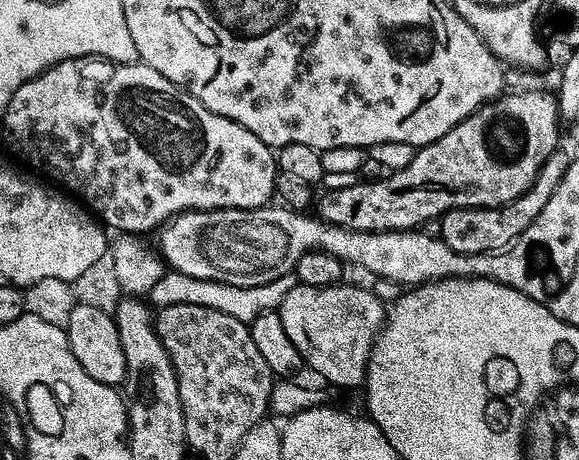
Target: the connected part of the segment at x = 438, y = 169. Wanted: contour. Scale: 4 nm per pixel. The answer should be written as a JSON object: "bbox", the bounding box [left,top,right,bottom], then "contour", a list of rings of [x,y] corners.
{"bbox":[319,92,562,232],"contour":[[[512,92],[484,104],[450,134],[419,149],[401,172],[375,182],[357,182],[353,188],[340,188],[319,197],[319,219],[355,232],[410,232],[428,226],[439,216],[454,214],[460,208],[504,208],[532,189],[542,166],[562,144],[562,119],[557,97],[544,92]]]}

